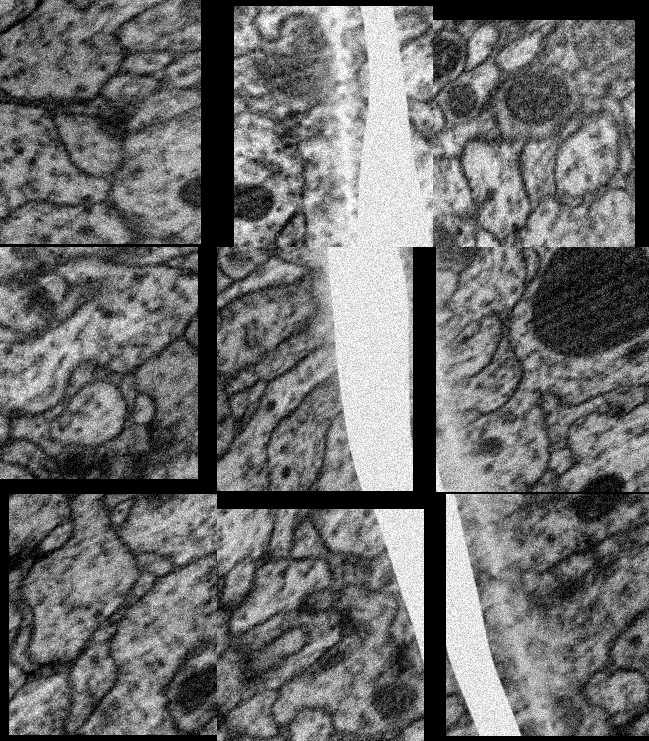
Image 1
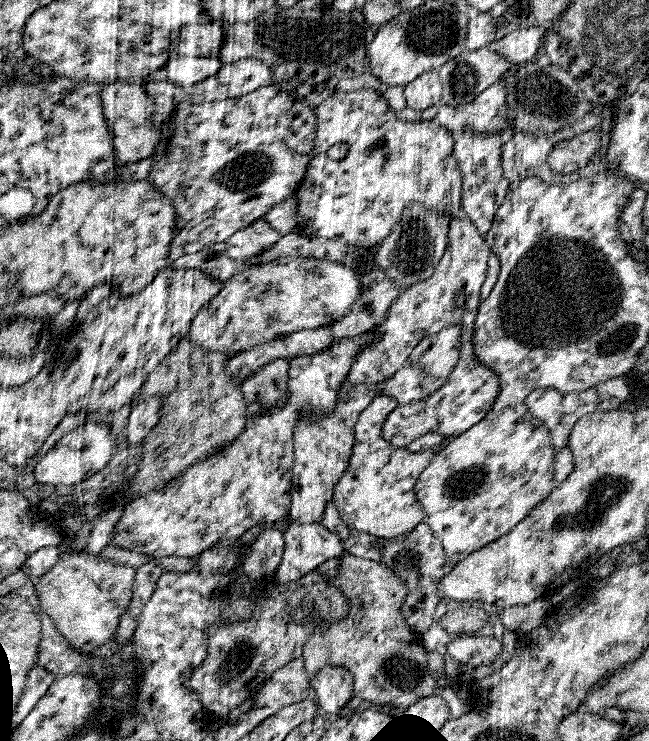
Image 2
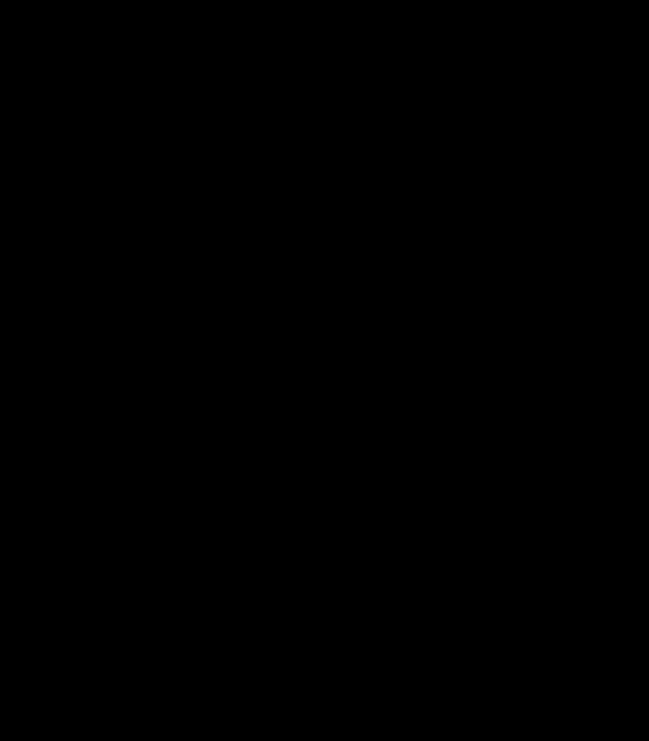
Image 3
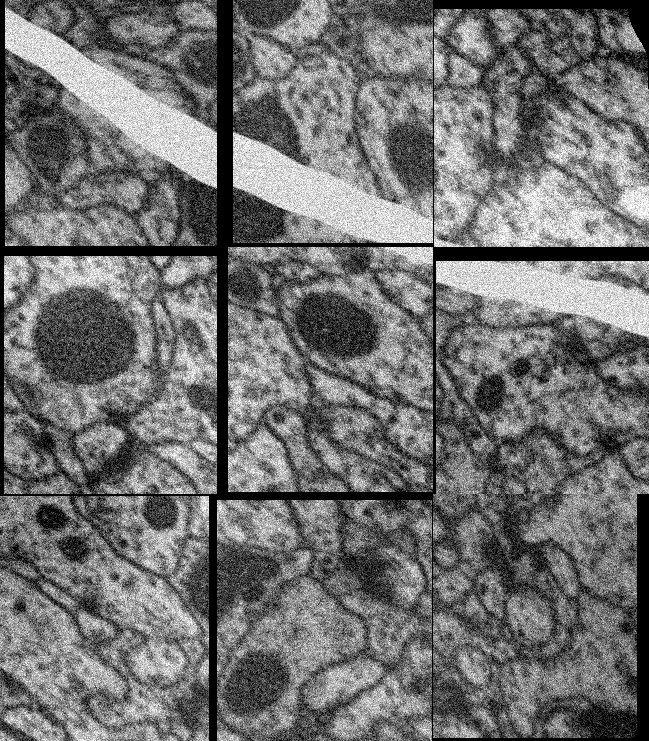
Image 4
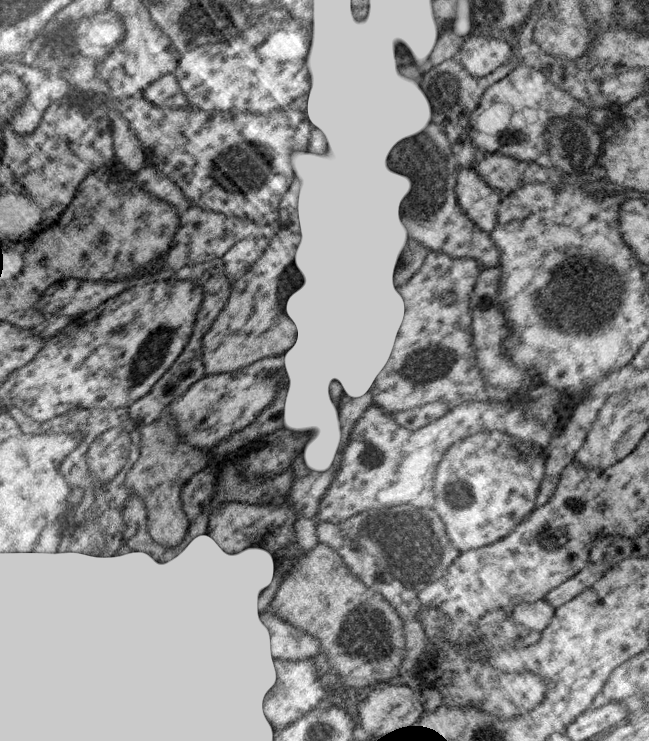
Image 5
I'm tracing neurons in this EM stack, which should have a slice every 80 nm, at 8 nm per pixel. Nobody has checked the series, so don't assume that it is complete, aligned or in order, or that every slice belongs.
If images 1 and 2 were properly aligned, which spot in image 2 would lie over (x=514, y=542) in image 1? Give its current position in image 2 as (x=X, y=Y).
(x=495, y=573)

